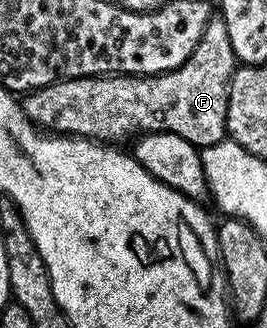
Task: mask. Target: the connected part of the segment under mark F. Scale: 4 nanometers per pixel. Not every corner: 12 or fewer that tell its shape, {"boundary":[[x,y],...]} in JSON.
{"boundary":[[210,18],[191,58],[154,76],[56,80],[20,101],[50,134],[226,139],[239,67]]}

